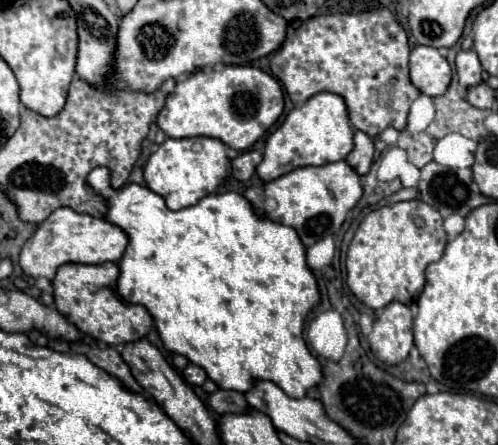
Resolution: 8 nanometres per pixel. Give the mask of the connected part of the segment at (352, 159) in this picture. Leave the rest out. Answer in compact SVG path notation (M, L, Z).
M360 130L354 132L354 148L352 152L346 156L346 162L356 168L358 174L366 174L372 166L372 158L374 158L374 144L372 138Z

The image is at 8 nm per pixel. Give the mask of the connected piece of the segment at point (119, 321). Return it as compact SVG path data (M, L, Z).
M114 262L104 264L62 264L52 280L54 302L60 314L66 316L82 334L88 334L94 340L102 340L110 346L126 344L140 340L148 334L152 316L144 310L142 304L126 304L116 296L116 280L120 268Z

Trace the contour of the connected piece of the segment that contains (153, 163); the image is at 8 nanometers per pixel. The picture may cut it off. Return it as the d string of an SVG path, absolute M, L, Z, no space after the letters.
M196 136L196 138L168 138L160 144L160 148L150 156L144 166L144 182L146 186L160 194L166 200L170 210L182 210L194 206L200 198L212 194L220 182L228 174L228 156L226 148L216 138Z

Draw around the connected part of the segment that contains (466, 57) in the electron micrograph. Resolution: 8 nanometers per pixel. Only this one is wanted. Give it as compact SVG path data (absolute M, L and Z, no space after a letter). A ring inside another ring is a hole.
M460 50L456 54L456 72L462 88L470 88L482 82L482 66L474 50Z

